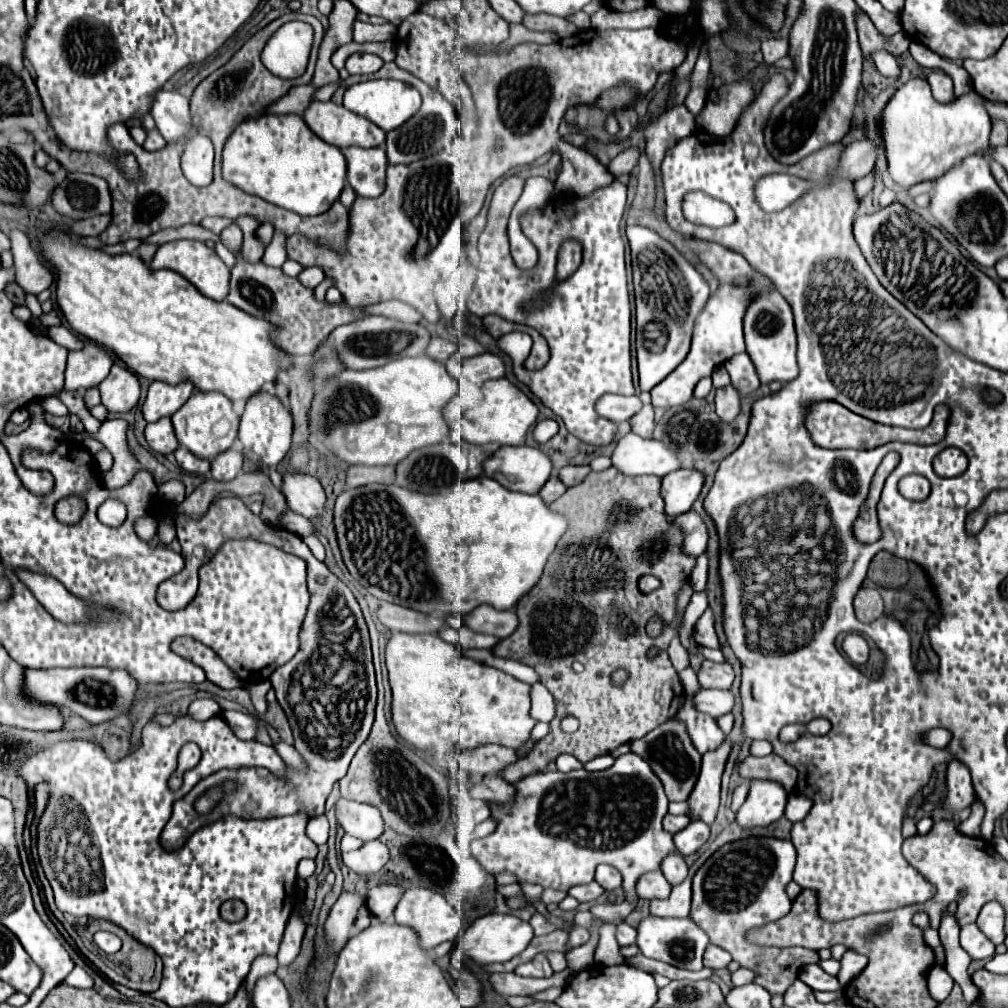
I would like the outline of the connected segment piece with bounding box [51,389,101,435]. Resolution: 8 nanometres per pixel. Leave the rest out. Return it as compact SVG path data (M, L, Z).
M61 389L59 393L55 393L55 395L51 395L51 397L57 397L61 403L65 403L65 405L67 405L67 409L69 409L69 413L77 415L77 417L81 419L81 423L83 423L83 425L87 425L87 427L85 427L85 431L87 431L87 433L95 435L95 433L99 431L101 421L97 421L97 419L87 411L85 401L83 401L83 397L81 397L79 393L69 391L69 389Z

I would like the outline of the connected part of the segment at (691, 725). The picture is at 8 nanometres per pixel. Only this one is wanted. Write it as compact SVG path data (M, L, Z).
M687 693L685 703L683 703L683 707L679 709L677 715L687 725L687 731L693 739L693 745L699 749L701 755L707 753L707 751L717 749L723 743L725 733L717 725L717 719L707 715L707 713L697 711L695 705L693 705L693 695L691 693Z

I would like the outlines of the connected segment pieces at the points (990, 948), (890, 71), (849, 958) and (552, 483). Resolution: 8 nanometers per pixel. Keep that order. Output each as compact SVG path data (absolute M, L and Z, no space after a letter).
M967 923L961 927L961 945L971 955L971 959L991 959L995 955L995 945L979 931L977 923Z
M879 49L877 53L873 53L871 55L871 59L875 61L875 65L877 65L877 69L885 75L885 77L899 77L899 65L897 65L897 61L893 59L893 55L889 55L887 51L883 51L883 49Z
M847 951L841 957L841 971L837 973L837 979L843 989L865 969L865 963L867 963L867 957L857 951Z
M551 475L549 481L543 485L543 489L539 491L539 495L543 497L545 503L553 503L553 501L555 501L557 497L561 497L565 491L567 491L567 487L559 481L559 477L557 477L557 475Z

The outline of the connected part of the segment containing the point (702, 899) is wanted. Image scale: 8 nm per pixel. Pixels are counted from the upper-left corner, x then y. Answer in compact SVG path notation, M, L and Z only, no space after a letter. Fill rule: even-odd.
M747 837L725 843L717 849L693 877L691 917L703 927L711 943L727 949L743 967L757 971L755 983L763 985L771 995L785 993L795 981L803 965L819 963L819 953L803 947L761 947L747 939L747 931L773 923L773 903L789 903L785 885L791 881L797 851L789 839L777 837Z

